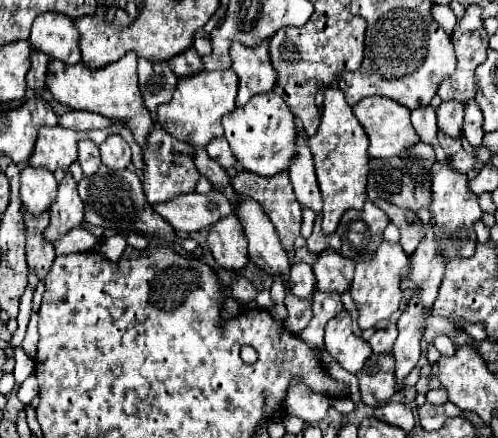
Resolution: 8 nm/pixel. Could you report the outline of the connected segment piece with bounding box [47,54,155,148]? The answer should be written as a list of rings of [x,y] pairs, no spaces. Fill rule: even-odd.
[[[125,54],[125,58],[113,62],[113,66],[103,66],[101,70],[85,70],[81,62],[77,66],[61,66],[61,62],[49,64],[47,72],[47,88],[55,96],[57,102],[69,106],[71,110],[95,112],[113,120],[119,120],[125,128],[133,132],[135,142],[143,148],[153,128],[153,116],[147,110],[139,86],[137,86],[137,56]]]

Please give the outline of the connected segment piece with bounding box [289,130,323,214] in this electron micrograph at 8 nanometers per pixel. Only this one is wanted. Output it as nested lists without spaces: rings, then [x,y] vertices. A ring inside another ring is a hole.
[[[299,130],[301,138],[297,138],[297,146],[301,146],[297,154],[297,162],[289,168],[289,178],[295,190],[295,198],[301,204],[301,208],[309,208],[315,214],[321,212],[321,194],[317,190],[317,180],[315,180],[315,170],[313,170],[313,156],[307,146],[307,134]]]

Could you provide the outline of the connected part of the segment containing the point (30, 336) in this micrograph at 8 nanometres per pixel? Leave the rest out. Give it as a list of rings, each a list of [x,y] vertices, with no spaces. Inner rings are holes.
[[[37,314],[31,316],[29,320],[29,326],[27,326],[27,334],[25,334],[25,340],[23,340],[23,348],[29,356],[35,356],[37,352],[37,344],[39,340],[39,333],[37,328]]]

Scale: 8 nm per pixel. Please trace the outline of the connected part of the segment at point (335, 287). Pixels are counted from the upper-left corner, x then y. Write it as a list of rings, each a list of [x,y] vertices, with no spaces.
[[[325,250],[319,254],[317,264],[313,266],[317,292],[347,292],[351,288],[355,262],[351,258],[341,256],[335,250]]]

